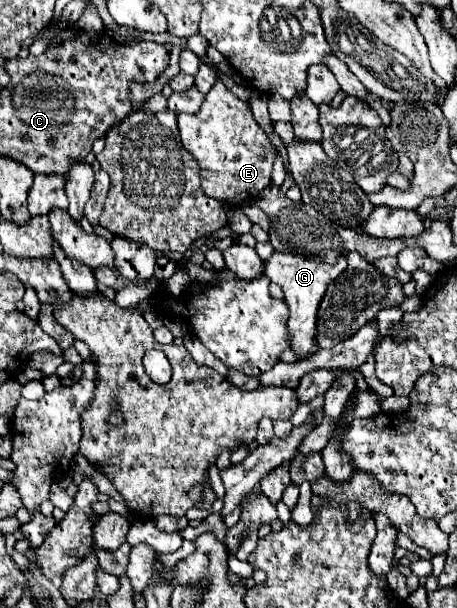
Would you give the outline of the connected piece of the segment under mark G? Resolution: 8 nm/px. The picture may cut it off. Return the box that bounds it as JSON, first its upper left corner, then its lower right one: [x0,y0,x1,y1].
[263,251,347,357]

